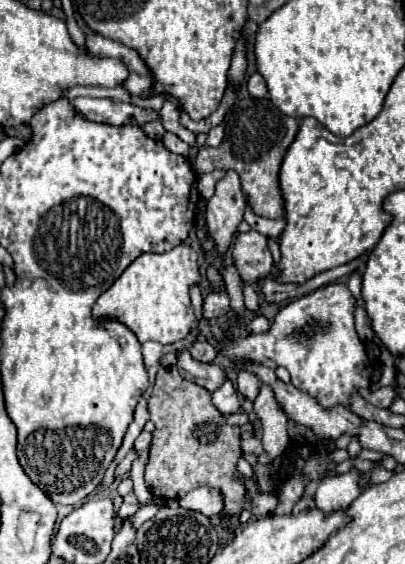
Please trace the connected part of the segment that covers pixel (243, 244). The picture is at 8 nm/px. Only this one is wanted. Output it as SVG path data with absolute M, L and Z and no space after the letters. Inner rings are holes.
M255 230L237 234L233 244L233 260L239 276L249 284L257 284L259 280L267 278L273 268L267 238Z

